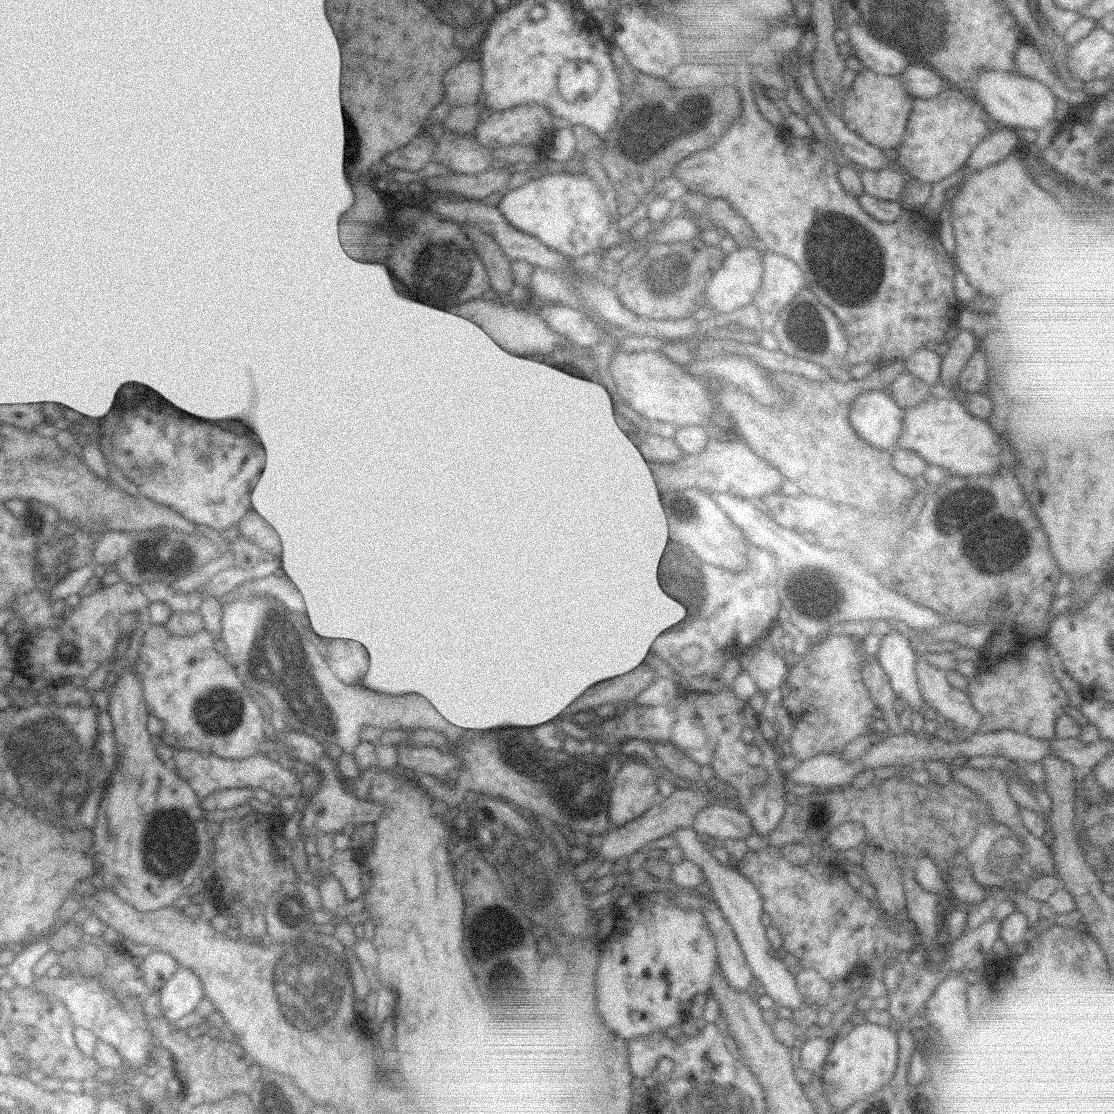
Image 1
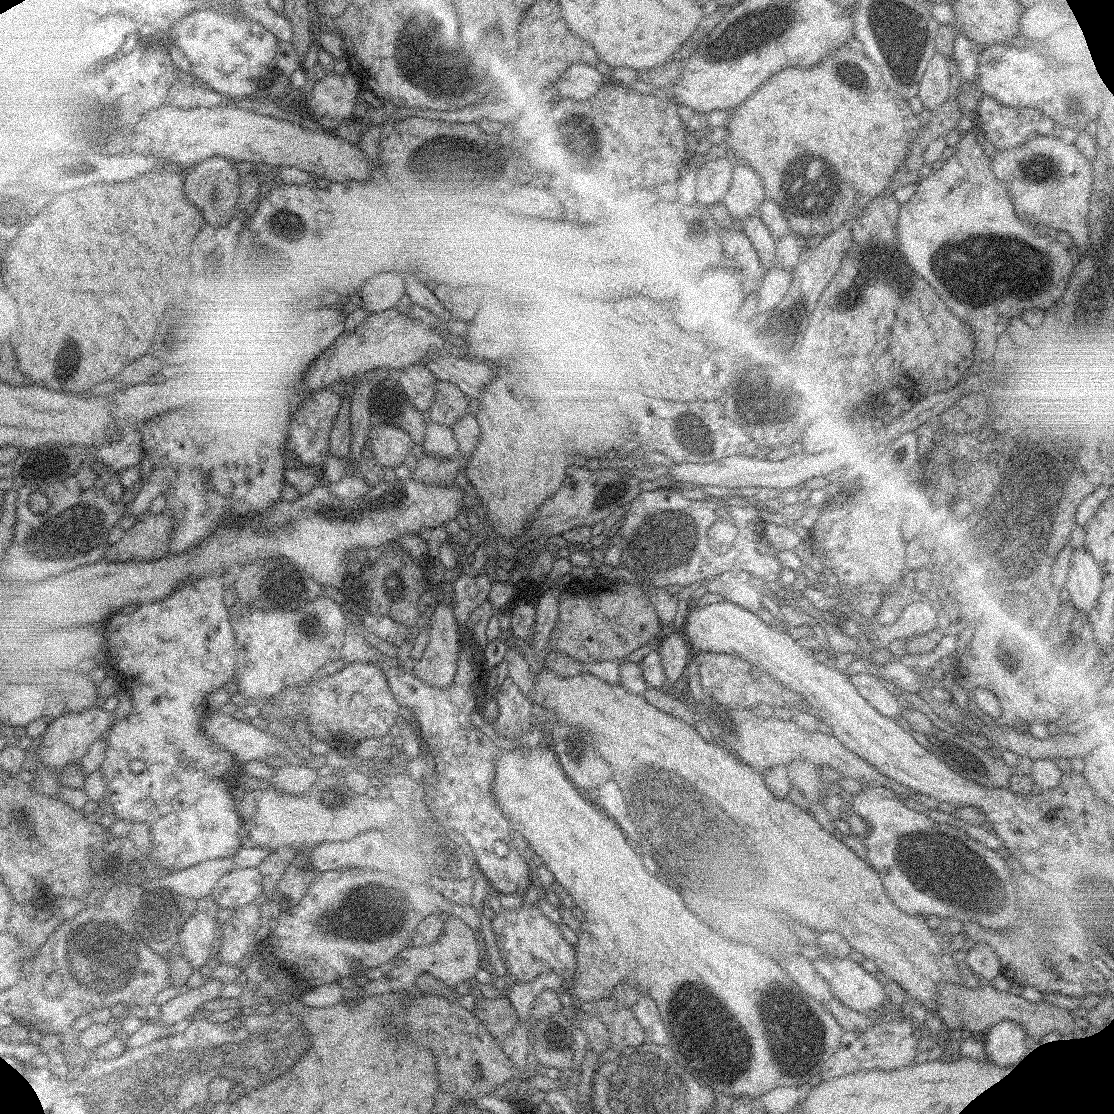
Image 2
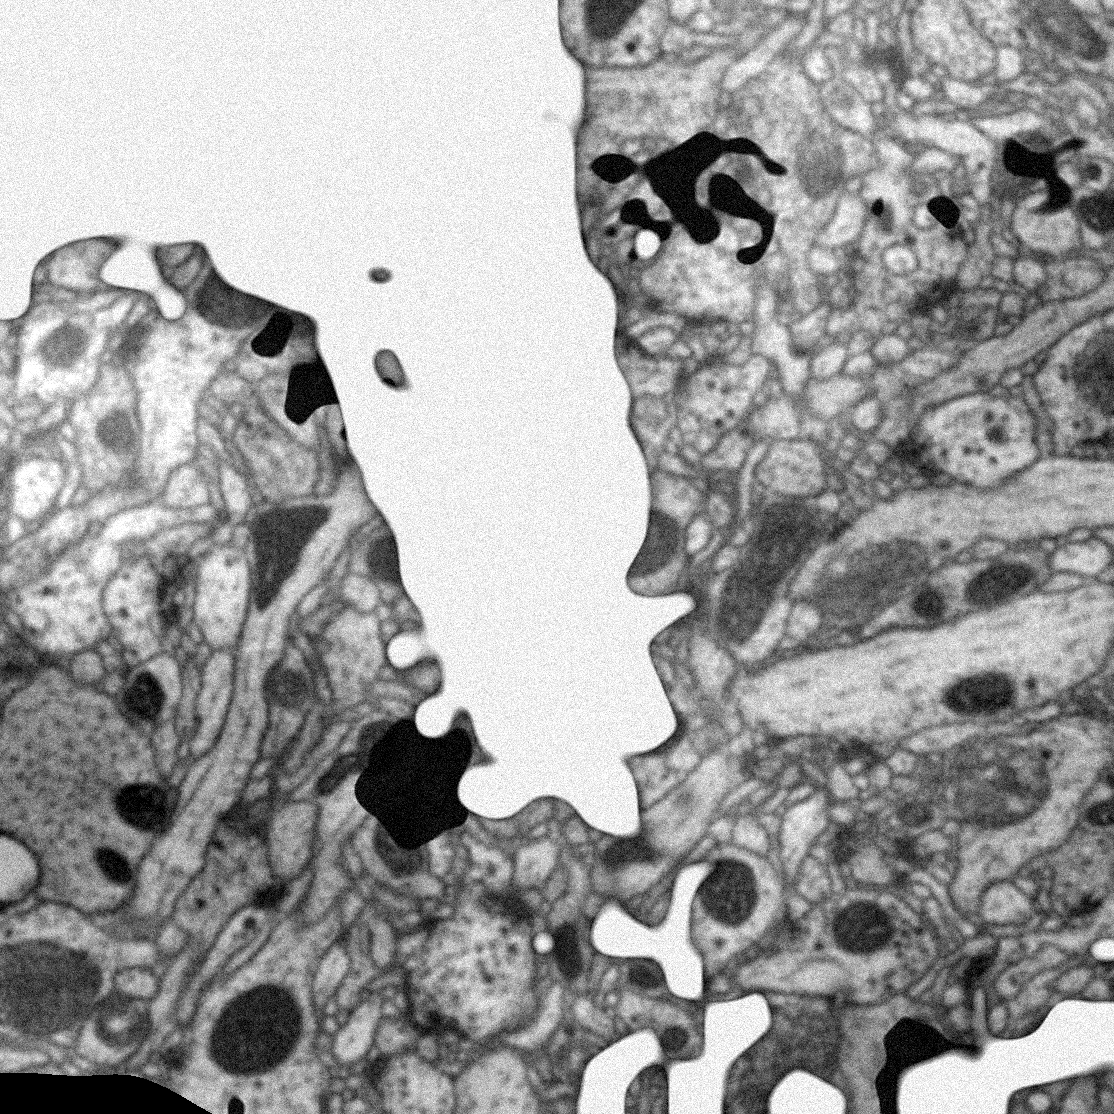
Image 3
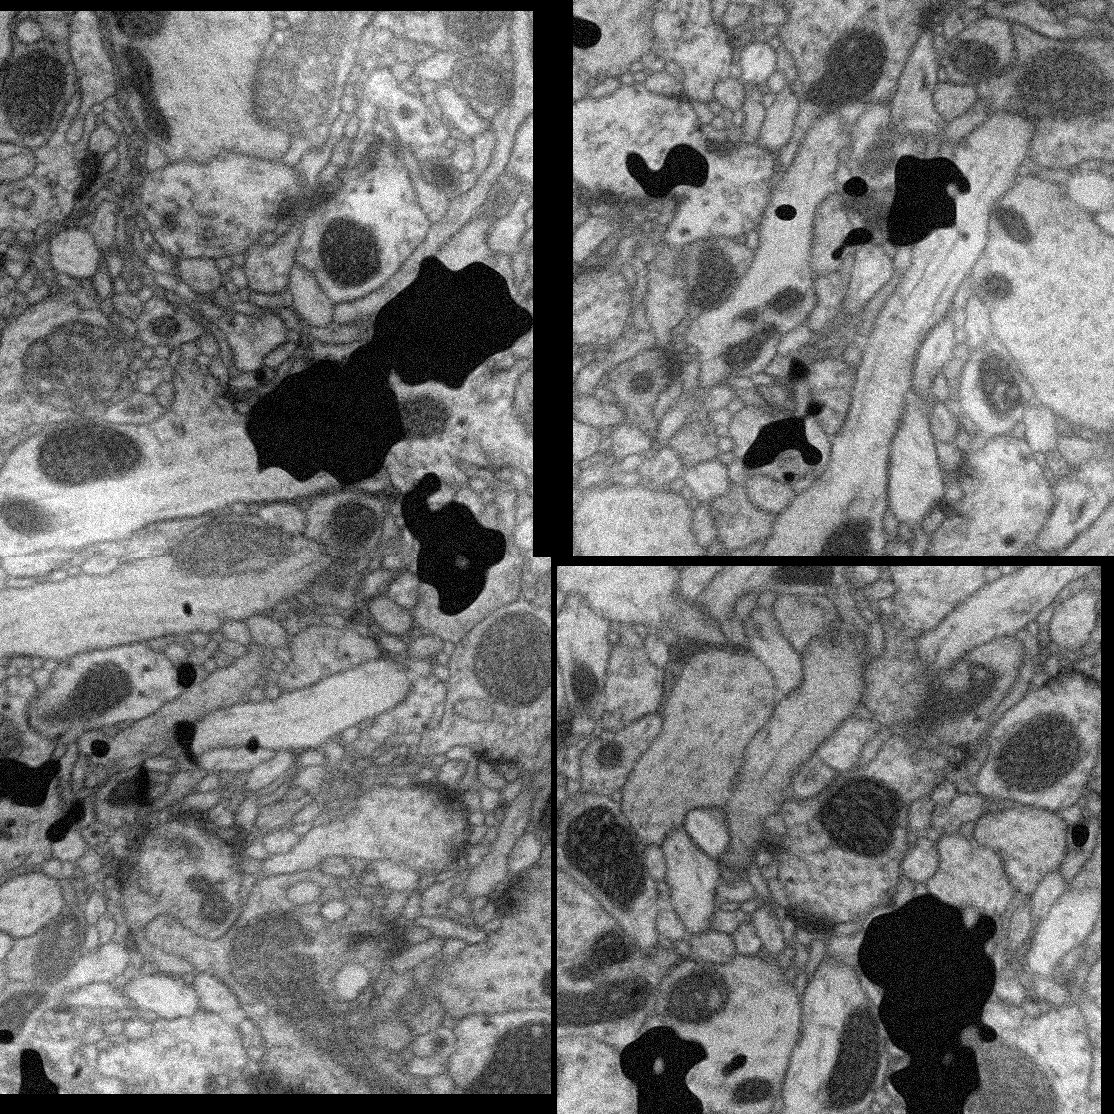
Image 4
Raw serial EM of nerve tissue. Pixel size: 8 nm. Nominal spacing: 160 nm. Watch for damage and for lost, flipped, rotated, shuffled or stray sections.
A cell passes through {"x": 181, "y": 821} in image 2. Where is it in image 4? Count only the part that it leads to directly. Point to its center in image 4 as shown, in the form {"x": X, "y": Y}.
{"x": 629, "y": 146}

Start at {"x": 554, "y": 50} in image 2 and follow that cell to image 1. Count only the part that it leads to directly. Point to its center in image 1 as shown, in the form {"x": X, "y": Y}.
{"x": 941, "y": 133}

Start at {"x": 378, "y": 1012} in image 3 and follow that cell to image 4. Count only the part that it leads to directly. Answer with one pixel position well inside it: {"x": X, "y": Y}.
{"x": 757, "y": 61}

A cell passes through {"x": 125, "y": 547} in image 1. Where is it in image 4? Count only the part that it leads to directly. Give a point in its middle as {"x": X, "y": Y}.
{"x": 453, "y": 108}

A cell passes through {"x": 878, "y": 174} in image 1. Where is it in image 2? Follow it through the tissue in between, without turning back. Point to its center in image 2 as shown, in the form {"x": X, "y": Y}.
{"x": 581, "y": 82}

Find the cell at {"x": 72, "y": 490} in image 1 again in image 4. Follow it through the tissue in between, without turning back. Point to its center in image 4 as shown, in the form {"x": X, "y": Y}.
{"x": 610, "y": 15}

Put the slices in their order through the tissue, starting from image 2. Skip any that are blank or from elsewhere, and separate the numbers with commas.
2, 4, 3, 1

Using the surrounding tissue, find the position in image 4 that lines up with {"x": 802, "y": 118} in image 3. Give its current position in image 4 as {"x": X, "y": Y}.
{"x": 286, "y": 987}

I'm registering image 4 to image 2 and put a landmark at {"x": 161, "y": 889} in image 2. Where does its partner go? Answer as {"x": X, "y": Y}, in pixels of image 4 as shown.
{"x": 497, "y": 92}

